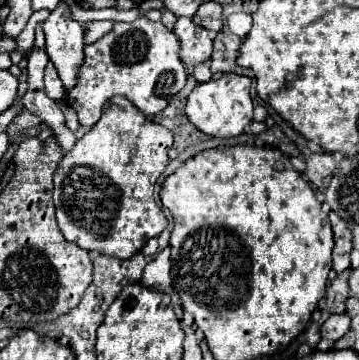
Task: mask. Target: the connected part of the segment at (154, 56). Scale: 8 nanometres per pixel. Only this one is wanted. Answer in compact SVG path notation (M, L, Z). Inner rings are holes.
M141 17L131 23L115 23L115 27L105 37L85 47L85 63L79 69L79 83L69 91L67 101L77 111L79 123L83 127L93 127L101 117L103 103L107 103L115 95L127 97L141 113L145 113L147 117L153 117L169 105L169 101L185 87L185 81L187 81L187 73L179 57L177 35L169 31L161 21L149 21Z

